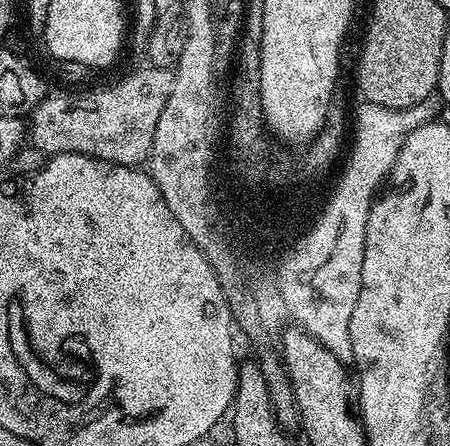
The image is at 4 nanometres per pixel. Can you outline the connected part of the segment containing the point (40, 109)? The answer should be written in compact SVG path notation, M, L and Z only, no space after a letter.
M152 67L108 93L96 93L81 100L73 99L65 91L59 92L58 97L46 96L28 118L28 140L32 148L46 155L82 153L116 165L144 166L152 150L159 115L163 115L163 103L171 95L172 82L163 70Z

